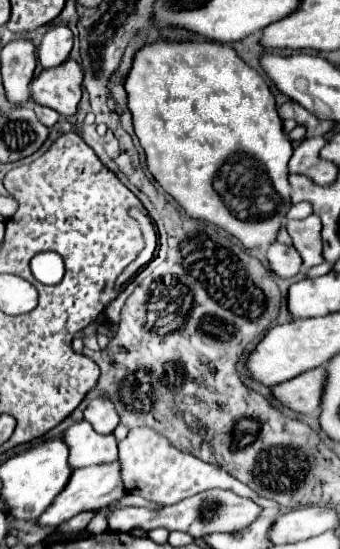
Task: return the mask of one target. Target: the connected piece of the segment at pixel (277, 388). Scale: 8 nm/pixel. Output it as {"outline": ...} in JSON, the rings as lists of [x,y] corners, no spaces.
{"outline":[[[310,369],[294,379],[288,379],[272,387],[272,397],[294,413],[316,413],[320,403],[320,387],[324,381],[324,369]]]}

